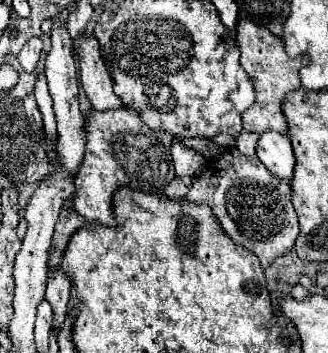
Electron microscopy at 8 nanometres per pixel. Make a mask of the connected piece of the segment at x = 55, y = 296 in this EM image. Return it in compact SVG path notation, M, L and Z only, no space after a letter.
M56 271L52 279L48 279L46 299L52 305L54 319L52 319L52 331L60 331L60 325L66 319L68 311L68 299L70 299L70 281L62 271Z

